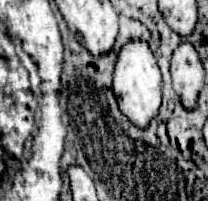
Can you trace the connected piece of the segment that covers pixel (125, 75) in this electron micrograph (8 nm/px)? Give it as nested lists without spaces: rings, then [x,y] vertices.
[[[134,38],[120,48],[118,60],[114,66],[114,94],[116,94],[120,110],[138,128],[148,126],[148,122],[156,116],[162,102],[162,78],[160,78],[160,68],[156,64],[156,58],[150,46],[142,38]]]

